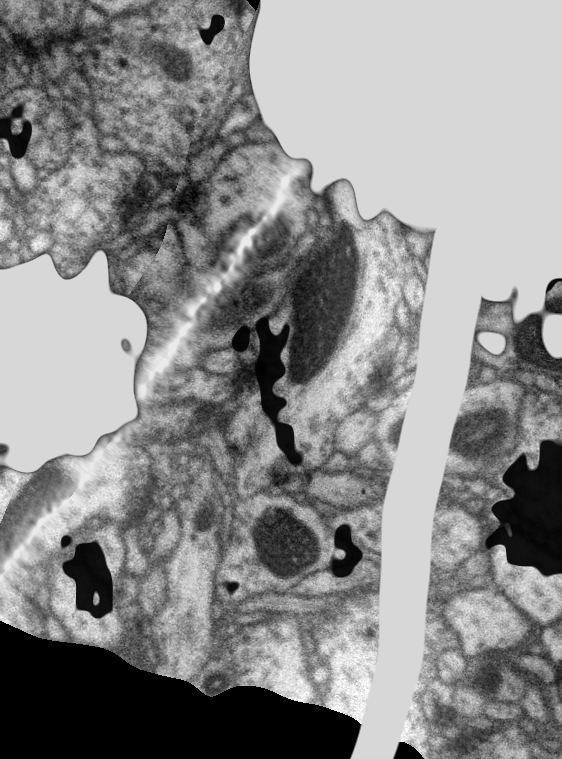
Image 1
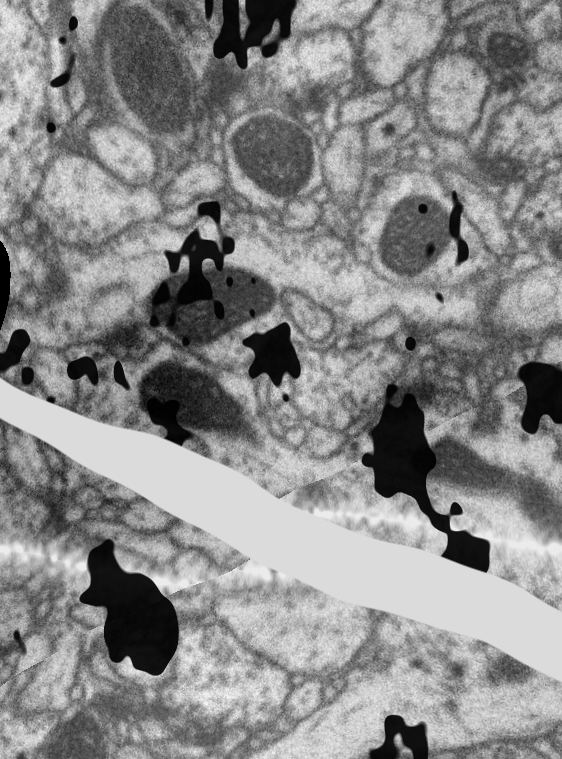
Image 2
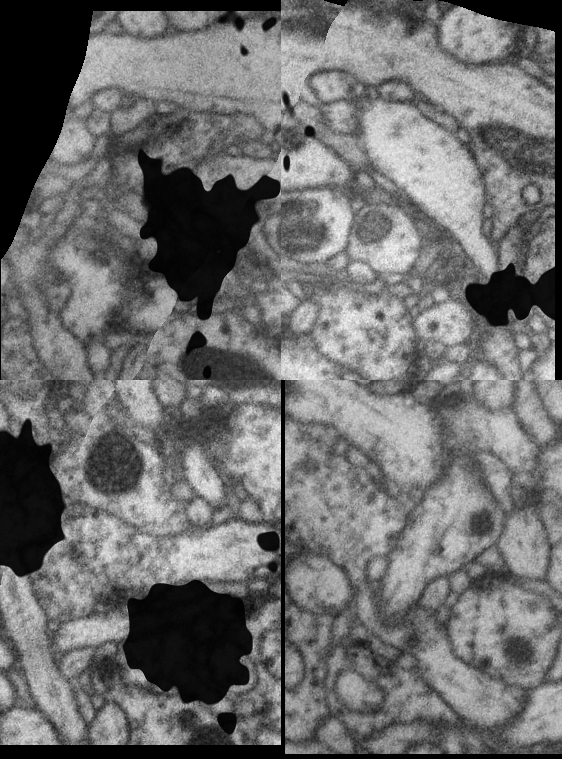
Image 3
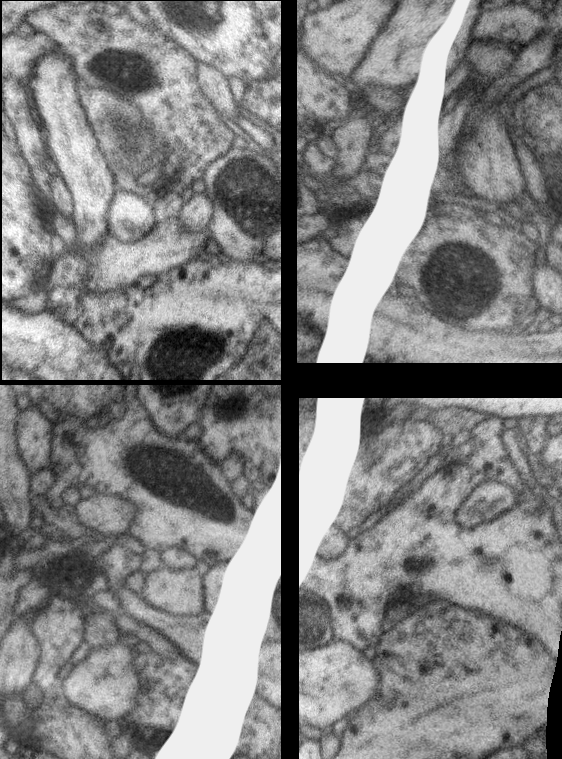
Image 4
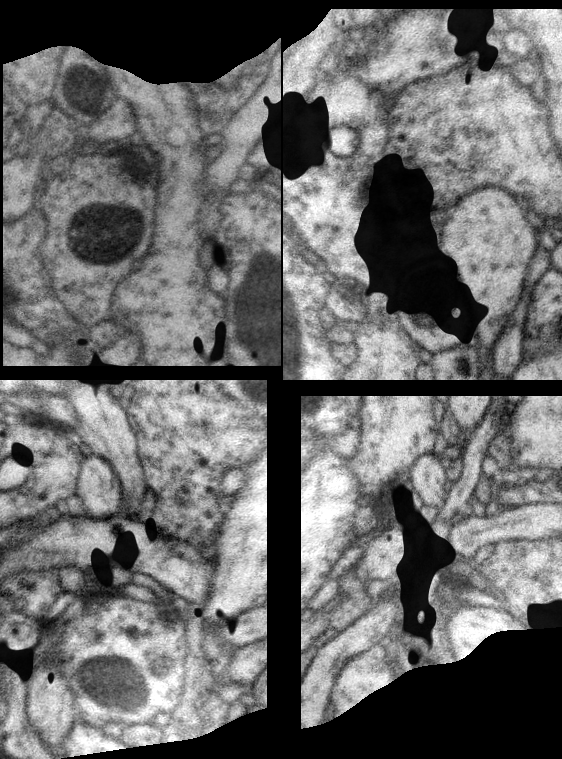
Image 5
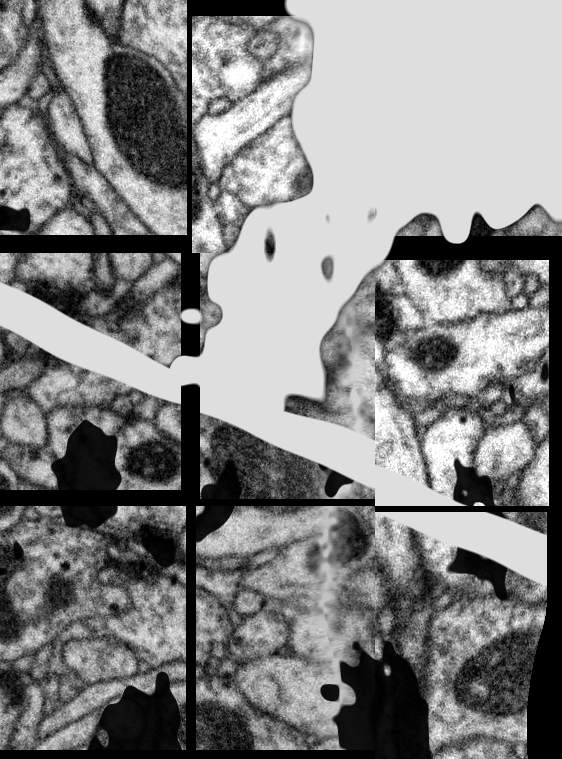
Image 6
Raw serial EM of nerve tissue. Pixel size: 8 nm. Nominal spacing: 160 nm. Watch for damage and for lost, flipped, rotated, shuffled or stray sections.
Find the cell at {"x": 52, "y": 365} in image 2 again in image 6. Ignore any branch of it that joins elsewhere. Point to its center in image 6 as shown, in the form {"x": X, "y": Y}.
{"x": 24, "y": 424}

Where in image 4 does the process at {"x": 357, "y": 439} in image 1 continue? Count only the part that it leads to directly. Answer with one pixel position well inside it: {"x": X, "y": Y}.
{"x": 302, "y": 228}

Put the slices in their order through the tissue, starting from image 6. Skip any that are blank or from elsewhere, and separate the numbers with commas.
6, 1, 2, 4, 5, 3

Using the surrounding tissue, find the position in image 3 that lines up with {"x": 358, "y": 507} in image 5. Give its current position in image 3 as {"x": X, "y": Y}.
{"x": 429, "y": 412}

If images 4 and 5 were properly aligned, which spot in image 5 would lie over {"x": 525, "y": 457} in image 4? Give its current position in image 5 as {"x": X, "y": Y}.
{"x": 244, "y": 111}

